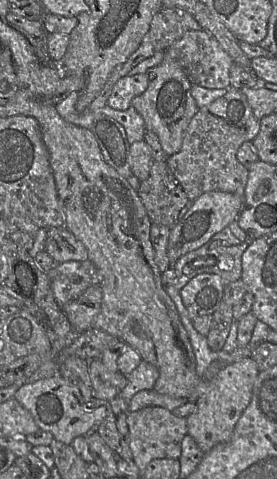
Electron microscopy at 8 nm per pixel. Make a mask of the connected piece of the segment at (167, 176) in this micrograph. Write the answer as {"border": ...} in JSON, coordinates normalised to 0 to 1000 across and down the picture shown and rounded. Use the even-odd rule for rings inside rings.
{"border":[[[552,336],[538,370],[505,378],[495,405],[545,463],[614,478],[646,461],[646,445],[682,420],[596,336]]]}

